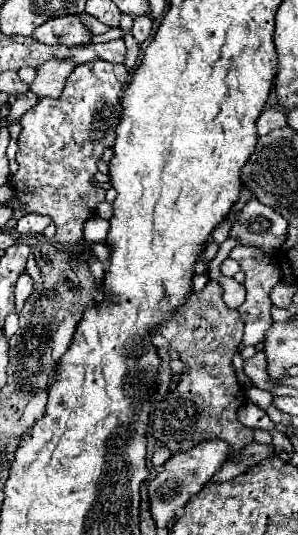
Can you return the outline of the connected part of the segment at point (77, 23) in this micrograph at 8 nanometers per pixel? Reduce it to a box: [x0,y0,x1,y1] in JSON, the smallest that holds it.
[32,16,92,46]

